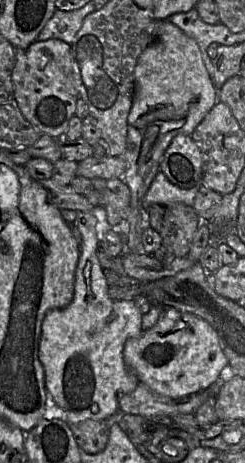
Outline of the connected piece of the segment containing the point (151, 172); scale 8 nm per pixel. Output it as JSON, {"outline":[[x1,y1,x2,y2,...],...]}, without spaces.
{"outline":[[167,19,161,22,156,39,140,54,134,69,134,79,133,103,127,118,127,146,123,154,126,161,123,181,131,192,131,203,127,217,130,231,126,236,126,250,146,254,141,238,143,230,151,226,148,226,147,212,144,206,145,194,155,176,160,172,160,163,173,138,179,134,191,135,213,106,219,102,219,99,218,88,212,81,197,42]]}

